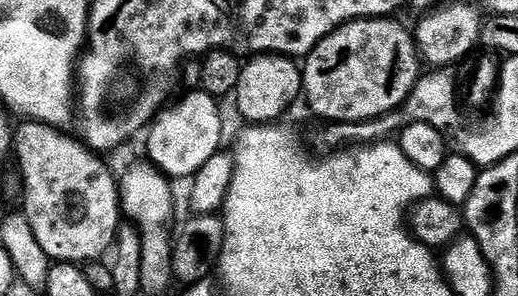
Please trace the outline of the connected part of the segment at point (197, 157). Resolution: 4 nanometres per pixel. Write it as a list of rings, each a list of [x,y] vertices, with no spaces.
[[[197,90],[186,93],[177,104],[171,104],[156,113],[155,120],[147,129],[147,157],[169,178],[191,178],[199,168],[206,166],[206,162],[210,162],[212,155],[221,151],[220,139],[224,136],[224,124],[220,121],[220,108],[216,105],[219,103],[217,97],[209,92]]]

